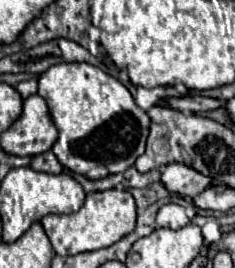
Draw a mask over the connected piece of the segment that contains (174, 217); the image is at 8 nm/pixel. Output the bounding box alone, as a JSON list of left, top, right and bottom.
[156,203,190,229]

